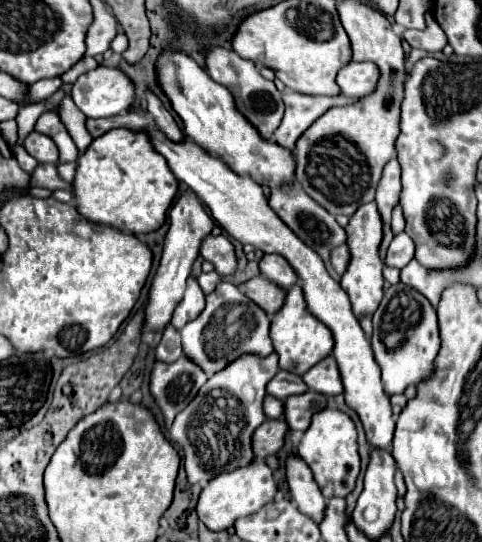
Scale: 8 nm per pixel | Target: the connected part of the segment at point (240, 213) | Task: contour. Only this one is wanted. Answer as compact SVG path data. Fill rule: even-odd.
M143 103L139 105L139 109L131 109L123 115L115 115L107 119L87 119L85 127L91 133L91 137L99 137L115 127L145 131L149 135L153 149L165 157L173 175L197 193L197 197L211 209L213 219L229 235L233 235L241 243L251 243L255 249L261 249L263 253L283 255L289 261L289 265L293 267L293 271L297 273L301 281L301 289L303 289L309 313L317 317L321 323L325 323L333 333L333 339L335 339L333 357L337 361L341 381L345 387L345 403L353 411L357 411L359 419L363 421L367 441L373 447L381 447L381 449L389 447L393 439L393 431L395 431L395 419L391 417L391 403L389 403L387 393L383 391L379 365L373 359L371 345L365 339L365 333L357 317L351 311L349 297L341 289L341 285L327 273L321 257L317 257L317 253L313 253L313 249L309 249L299 237L293 237L291 229L283 225L283 221L273 213L273 209L269 209L267 201L263 199L263 189L249 177L237 177L231 169L227 169L227 165L219 157L207 153L197 143L171 141L161 129L157 129L155 121L147 115L147 109Z

